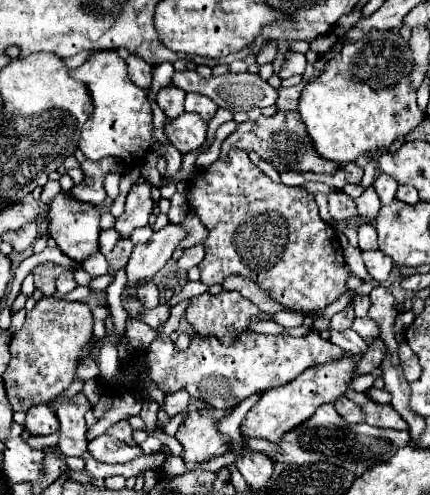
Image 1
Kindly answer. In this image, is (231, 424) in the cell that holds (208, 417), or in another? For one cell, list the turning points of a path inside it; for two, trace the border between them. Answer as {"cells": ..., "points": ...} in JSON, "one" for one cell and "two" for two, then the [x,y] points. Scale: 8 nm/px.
{"cells":"two","points":[[231,452],[234,448],[232,438],[229,438],[229,436],[223,434],[218,429],[218,423],[223,418],[230,416],[233,413],[234,407]]}

